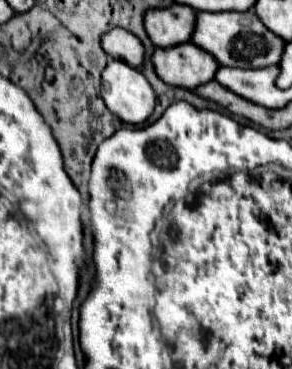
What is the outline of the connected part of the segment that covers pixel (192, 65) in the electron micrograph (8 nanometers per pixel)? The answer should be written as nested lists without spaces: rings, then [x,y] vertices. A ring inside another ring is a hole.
[[[181,43],[169,49],[155,49],[153,65],[157,75],[177,87],[197,89],[199,85],[211,81],[219,63],[215,63],[213,55],[207,55],[201,47],[193,43]]]

